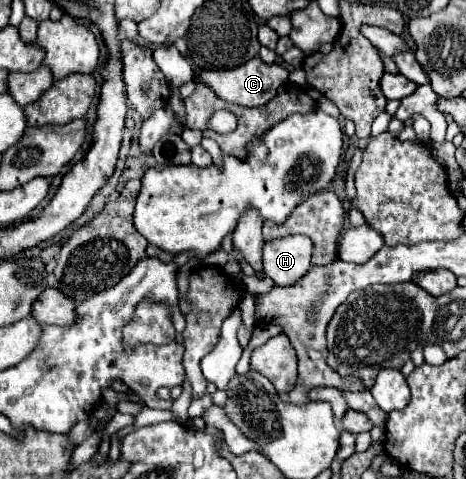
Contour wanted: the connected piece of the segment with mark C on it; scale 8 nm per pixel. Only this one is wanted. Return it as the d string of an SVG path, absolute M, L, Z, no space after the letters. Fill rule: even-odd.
M253 57L251 61L229 69L229 71L197 71L195 77L199 77L201 81L205 81L223 101L229 103L239 103L239 105L247 105L247 107L257 107L257 105L265 105L269 103L275 95L277 89L289 81L289 71L283 65L269 65L265 61L261 61L261 57Z

